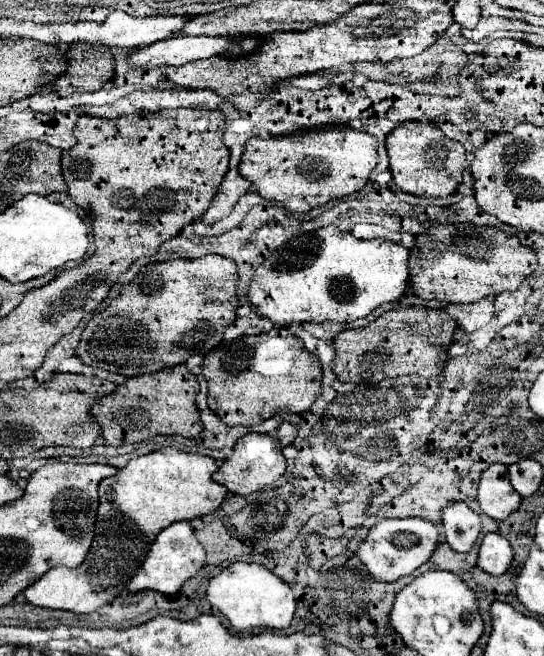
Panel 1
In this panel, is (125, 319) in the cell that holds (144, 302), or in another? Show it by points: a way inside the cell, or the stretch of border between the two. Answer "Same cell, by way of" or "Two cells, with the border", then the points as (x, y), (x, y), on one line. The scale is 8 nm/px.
Same cell, by way of (131, 306)

